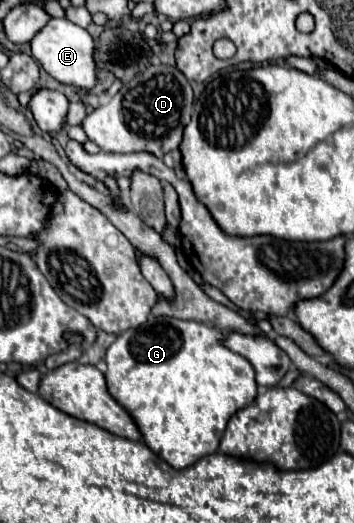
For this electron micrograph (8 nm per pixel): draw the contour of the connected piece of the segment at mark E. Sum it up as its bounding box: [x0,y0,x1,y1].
[30,18,96,90]

